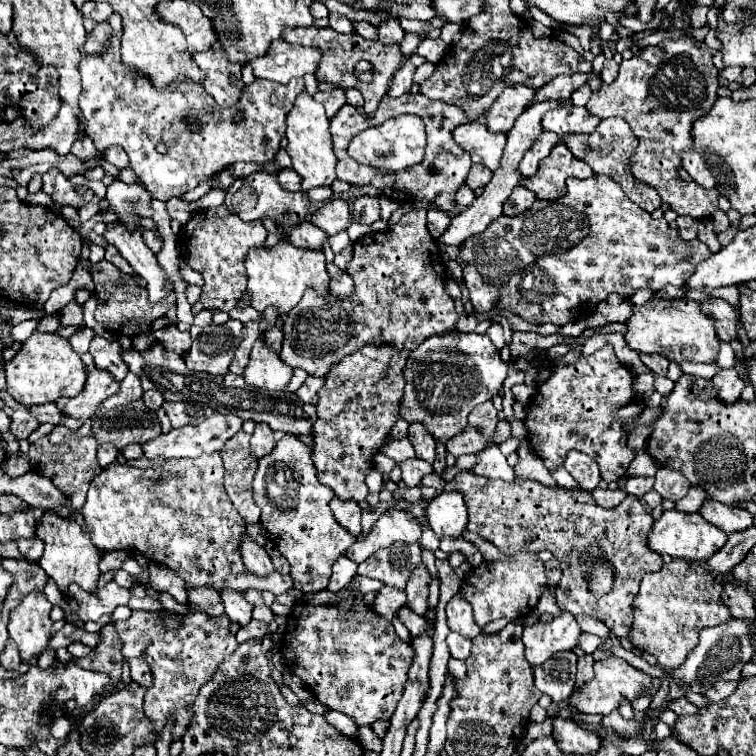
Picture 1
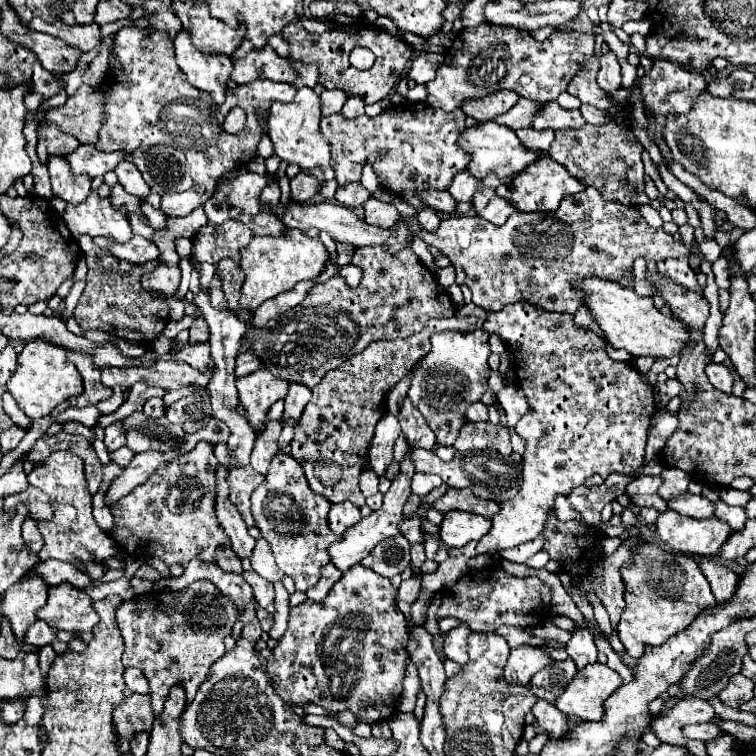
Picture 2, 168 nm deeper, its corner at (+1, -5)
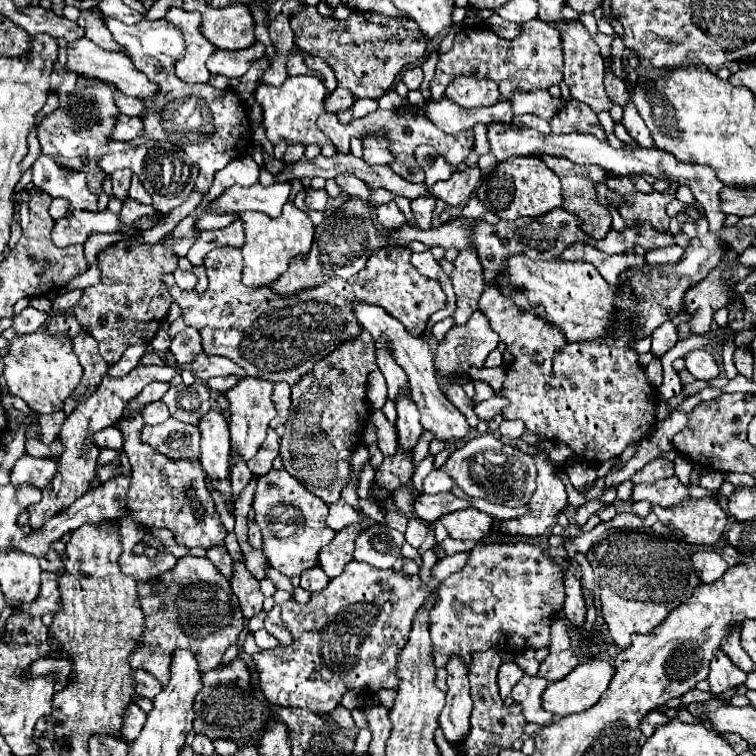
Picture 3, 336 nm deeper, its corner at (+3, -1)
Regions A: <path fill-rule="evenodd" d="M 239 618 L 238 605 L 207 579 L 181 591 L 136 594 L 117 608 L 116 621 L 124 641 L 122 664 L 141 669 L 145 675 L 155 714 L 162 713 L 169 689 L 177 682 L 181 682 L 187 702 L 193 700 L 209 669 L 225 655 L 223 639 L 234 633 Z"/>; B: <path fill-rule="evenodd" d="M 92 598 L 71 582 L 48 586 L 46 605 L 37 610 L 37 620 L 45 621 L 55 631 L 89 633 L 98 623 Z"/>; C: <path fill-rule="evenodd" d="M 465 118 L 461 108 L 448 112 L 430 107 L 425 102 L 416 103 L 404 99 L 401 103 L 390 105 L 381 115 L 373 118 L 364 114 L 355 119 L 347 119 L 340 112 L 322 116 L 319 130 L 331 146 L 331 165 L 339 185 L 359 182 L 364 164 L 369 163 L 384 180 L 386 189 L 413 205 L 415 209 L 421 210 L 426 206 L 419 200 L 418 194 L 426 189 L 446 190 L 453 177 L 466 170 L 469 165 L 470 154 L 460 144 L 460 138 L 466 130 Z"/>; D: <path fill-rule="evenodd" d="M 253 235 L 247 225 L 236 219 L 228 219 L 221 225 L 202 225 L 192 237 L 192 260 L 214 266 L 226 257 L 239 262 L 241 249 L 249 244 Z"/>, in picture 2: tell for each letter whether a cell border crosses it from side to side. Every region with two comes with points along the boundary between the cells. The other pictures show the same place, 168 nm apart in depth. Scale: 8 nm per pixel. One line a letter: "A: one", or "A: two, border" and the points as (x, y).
A: one
B: one
C: one
D: one

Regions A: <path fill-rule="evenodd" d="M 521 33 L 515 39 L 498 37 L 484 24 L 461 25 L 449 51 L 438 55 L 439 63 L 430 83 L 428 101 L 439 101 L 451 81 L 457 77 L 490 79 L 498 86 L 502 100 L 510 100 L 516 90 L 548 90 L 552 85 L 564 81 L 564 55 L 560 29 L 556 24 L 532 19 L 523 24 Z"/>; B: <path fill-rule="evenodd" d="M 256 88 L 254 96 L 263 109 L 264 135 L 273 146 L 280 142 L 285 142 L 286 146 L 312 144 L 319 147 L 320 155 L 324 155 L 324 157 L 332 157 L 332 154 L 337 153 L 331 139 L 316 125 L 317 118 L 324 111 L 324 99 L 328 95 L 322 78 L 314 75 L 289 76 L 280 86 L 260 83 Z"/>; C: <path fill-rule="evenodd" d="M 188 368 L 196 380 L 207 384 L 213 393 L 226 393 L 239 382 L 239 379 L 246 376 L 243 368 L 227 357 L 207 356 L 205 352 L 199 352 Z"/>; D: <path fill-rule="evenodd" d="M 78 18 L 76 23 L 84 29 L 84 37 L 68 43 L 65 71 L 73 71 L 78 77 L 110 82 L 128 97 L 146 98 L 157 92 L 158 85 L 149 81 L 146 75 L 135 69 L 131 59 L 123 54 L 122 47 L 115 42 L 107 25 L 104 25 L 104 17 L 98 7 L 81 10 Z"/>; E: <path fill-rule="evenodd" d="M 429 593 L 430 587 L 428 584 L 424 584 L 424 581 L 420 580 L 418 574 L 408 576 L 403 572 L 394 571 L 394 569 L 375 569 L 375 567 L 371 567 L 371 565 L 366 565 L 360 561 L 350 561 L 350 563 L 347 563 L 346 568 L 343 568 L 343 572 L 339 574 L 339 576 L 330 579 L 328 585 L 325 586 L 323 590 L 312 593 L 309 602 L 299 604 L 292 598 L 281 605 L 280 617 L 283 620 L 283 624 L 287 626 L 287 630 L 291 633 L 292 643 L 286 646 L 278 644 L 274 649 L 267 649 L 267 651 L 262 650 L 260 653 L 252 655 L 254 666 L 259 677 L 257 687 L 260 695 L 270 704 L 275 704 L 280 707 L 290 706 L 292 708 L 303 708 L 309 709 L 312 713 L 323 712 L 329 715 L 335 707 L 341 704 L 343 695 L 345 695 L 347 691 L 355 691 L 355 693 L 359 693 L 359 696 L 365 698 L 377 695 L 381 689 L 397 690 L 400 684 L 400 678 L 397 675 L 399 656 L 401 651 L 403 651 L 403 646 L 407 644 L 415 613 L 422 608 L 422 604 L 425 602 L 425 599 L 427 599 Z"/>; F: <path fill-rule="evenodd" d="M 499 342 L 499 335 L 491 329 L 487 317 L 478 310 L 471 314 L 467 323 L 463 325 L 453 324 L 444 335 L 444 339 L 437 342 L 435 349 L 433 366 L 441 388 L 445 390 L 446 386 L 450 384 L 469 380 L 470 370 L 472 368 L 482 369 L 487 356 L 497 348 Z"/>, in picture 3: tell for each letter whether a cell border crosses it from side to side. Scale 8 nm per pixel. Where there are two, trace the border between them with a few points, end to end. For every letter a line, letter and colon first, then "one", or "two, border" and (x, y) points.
A: one
B: one
C: two, border (240, 378), (236, 374), (219, 375), (211, 377), (205, 383)
D: two, border (84, 36), (92, 40), (99, 47), (121, 52)
E: one
F: one

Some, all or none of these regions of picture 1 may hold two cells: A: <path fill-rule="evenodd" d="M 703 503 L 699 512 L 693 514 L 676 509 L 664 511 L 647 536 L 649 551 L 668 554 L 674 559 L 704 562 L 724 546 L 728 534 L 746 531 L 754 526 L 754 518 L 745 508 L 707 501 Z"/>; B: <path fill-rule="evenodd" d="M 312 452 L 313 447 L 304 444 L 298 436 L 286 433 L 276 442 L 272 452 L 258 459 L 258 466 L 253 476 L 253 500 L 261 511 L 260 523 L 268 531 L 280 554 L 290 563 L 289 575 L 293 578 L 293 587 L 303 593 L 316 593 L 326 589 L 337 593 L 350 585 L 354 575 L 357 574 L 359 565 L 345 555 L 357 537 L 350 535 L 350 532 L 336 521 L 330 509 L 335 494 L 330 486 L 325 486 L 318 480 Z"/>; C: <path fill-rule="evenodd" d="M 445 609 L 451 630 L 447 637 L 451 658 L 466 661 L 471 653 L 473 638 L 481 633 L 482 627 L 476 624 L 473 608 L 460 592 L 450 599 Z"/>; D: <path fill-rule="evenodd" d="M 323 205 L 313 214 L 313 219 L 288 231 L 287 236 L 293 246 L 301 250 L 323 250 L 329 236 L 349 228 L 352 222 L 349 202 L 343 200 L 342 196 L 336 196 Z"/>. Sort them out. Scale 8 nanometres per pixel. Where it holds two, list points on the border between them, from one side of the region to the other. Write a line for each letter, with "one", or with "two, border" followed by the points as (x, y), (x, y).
A: two, border (699, 510), (711, 523), (727, 534)
B: two, border (344, 555), (331, 565), (327, 588)
C: two, border (451, 631), (457, 631), (472, 639)
D: two, border (310, 221), (320, 227), (329, 235)

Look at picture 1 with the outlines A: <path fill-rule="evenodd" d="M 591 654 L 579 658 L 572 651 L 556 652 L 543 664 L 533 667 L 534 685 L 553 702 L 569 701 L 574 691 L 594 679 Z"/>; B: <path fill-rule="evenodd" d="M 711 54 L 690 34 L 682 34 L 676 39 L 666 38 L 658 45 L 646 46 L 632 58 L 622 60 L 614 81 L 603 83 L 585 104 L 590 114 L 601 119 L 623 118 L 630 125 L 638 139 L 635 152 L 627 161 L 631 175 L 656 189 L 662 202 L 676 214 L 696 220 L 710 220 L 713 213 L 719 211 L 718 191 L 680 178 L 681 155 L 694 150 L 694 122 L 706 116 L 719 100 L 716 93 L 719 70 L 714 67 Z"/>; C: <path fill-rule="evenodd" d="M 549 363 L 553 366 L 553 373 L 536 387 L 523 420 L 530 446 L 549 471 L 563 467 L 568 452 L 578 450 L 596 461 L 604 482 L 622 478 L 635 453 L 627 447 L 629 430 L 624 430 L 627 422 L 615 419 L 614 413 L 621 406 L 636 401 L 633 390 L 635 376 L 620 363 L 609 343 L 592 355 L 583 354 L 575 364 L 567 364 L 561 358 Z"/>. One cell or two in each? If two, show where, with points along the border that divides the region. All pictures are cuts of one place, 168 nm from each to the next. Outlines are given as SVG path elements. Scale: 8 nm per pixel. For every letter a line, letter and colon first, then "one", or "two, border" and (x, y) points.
A: two, border (579, 658), (576, 663), (575, 681), (573, 683), (575, 690)
B: one
C: one

